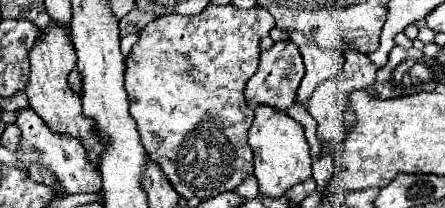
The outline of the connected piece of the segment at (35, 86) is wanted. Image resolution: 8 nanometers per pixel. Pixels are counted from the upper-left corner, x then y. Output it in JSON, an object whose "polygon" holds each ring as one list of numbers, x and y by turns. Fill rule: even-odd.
{"polygon":[[51,21,45,29,41,29,41,35,37,37,37,43,29,51,29,61,31,61,31,73,29,81,25,87,25,93,29,97,31,109,47,121,49,127,57,133,67,133,71,137,77,137,85,151,89,153,91,161,97,165,99,153,101,153,101,143,99,137,93,133,93,121,81,113,81,99,77,93,73,93,67,85,67,75,75,67,75,53,73,53,73,43,69,39,69,31,65,25]]}

